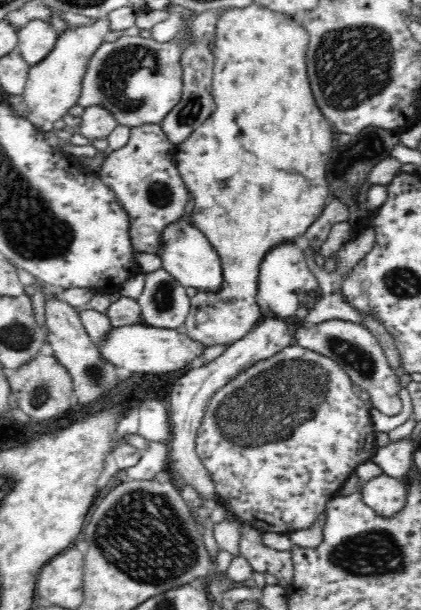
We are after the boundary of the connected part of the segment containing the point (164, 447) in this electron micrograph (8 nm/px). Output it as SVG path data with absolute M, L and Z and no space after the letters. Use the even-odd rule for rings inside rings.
M151 442L149 451L143 451L143 457L137 465L125 470L125 480L153 479L155 473L163 469L167 463L171 449L169 445L161 442Z

